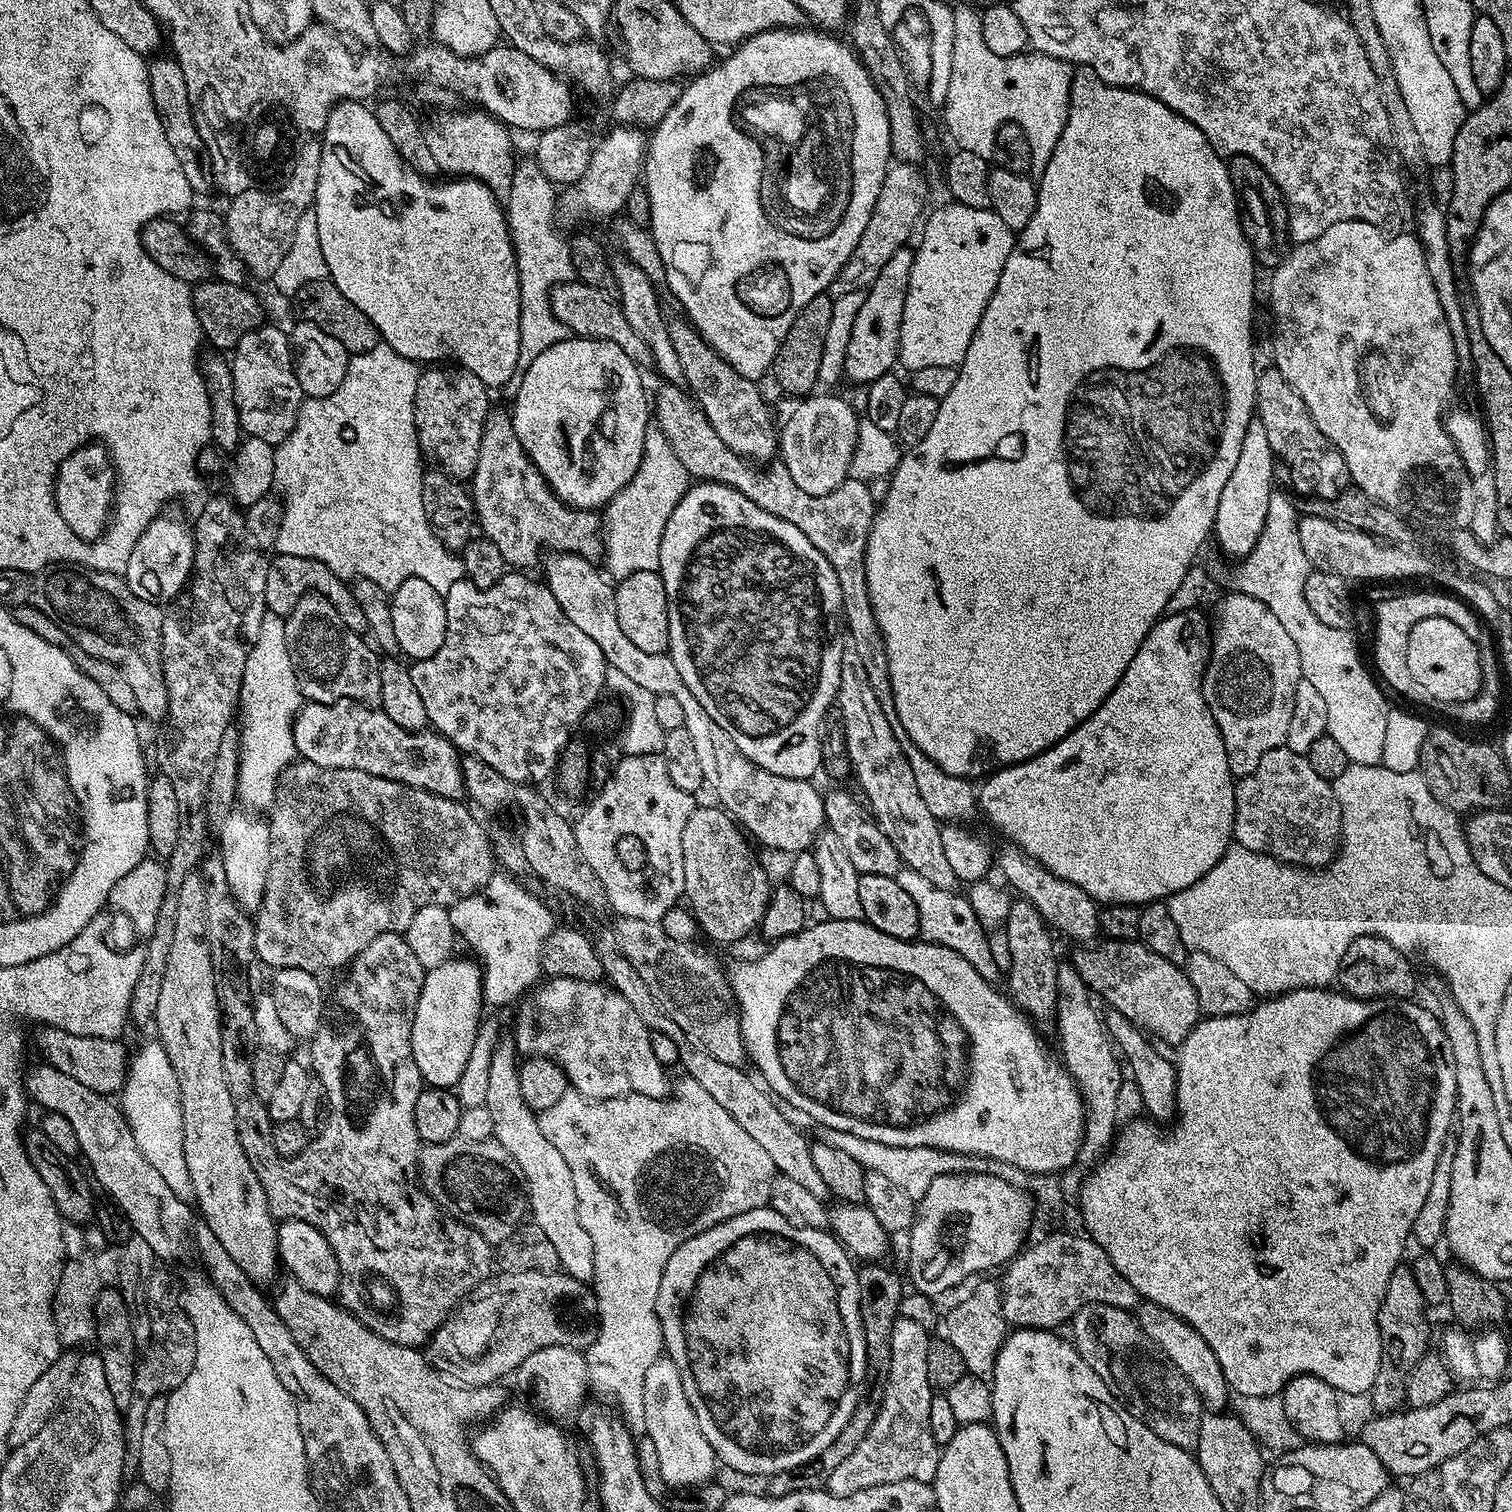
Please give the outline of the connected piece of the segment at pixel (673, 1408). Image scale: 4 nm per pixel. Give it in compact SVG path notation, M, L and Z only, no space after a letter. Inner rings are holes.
M661 1356L646 1370L645 1386L642 1389L642 1402L645 1407L646 1432L654 1442L658 1453L659 1473L670 1488L690 1486L696 1488L709 1483L718 1461L713 1447L706 1441L698 1426L697 1415L686 1398L678 1366L672 1359Z

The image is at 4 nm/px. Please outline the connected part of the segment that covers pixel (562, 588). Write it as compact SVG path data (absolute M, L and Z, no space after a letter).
M552 552L549 557L548 561L543 561L543 583L548 585L550 594L554 594L554 602L562 606L562 614L566 614L566 618L570 618L578 630L594 638L609 669L642 686L642 690L650 690L655 696L669 696L678 702L678 706L682 706L683 728L686 734L690 734L690 742L694 742L705 785L709 789L712 787L713 794L720 799L717 800L719 807L753 841L761 840L776 852L797 854L809 851L825 827L821 789L816 789L811 779L782 778L750 762L750 758L746 758L746 754L734 746L734 738L730 738L730 734L726 734L726 730L722 730L722 726L718 726L718 722L714 722L714 718L702 710L702 702L690 694L690 686L682 682L682 674L678 674L678 666L674 666L671 658L662 652L646 654L646 650L638 650L638 646L626 638L626 633L618 623L615 587L601 569L600 573L592 565L595 563L589 557L576 552Z

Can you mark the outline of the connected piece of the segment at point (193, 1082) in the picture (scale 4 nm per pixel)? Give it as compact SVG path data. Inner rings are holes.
M193 874L186 878L186 882L182 882L181 889L178 890L178 911L177 919L174 925L174 939L170 946L170 955L166 962L166 975L162 977L162 990L158 997L158 1010L154 1017L154 1025L156 1024L156 1032L158 1042L166 1050L166 1054L170 1058L170 1066L174 1066L174 1074L178 1074L178 1090L180 1091L180 1101L182 1102L182 1134L184 1135L184 1149L186 1150L186 1170L190 1170L190 1182L192 1183L191 1195L196 1196L194 1199L195 1207L198 1209L199 1215L208 1223L210 1230L214 1234L214 1238L218 1238L218 1242L222 1242L222 1250L226 1250L226 1254L230 1254L230 1258L234 1258L234 1262L238 1262L238 1266L242 1266L244 1273L258 1286L265 1286L276 1276L276 1271L281 1271L280 1251L278 1250L278 1238L276 1237L276 1229L278 1227L277 1217L272 1215L272 1208L268 1205L266 1198L266 1190L262 1186L262 1182L258 1178L258 1174L254 1170L254 1166L250 1162L250 1158L246 1158L246 1150L242 1150L242 1142L238 1138L238 1122L234 1114L234 1098L230 1094L230 1086L226 1082L226 1070L222 1062L222 1030L220 1029L220 1003L218 1002L218 994L216 993L216 975L214 974L214 966L212 965L212 947L208 941L206 934L206 886L204 885L204 877L199 874Z

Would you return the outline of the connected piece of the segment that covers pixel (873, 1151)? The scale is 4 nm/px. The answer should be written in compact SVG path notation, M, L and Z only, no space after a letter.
M821 1127L818 1136L819 1143L838 1146L838 1150L846 1150L850 1158L854 1158L864 1169L869 1172L886 1174L890 1182L894 1182L899 1188L904 1188L906 1194L914 1198L922 1197L930 1187L930 1182L938 1175L955 1173L958 1166L957 1153L943 1152L940 1148L899 1148L898 1146L886 1146L882 1142L870 1142L866 1138L858 1138L858 1134L850 1134L842 1130Z

